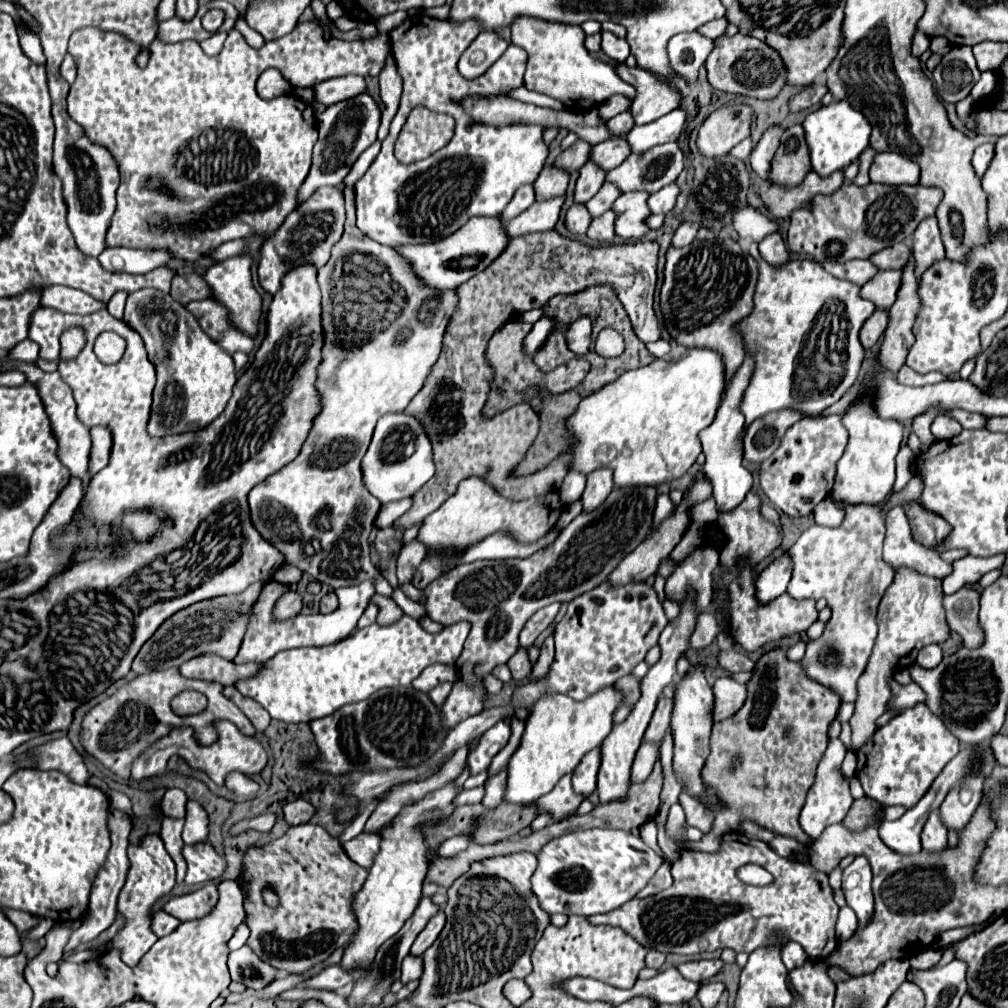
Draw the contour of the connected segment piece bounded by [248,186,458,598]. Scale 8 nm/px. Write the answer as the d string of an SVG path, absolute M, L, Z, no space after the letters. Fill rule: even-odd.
M344 188L344 201L344 234L332 248L330 260L318 270L326 334L324 360L318 368L324 408L316 416L300 456L252 488L248 502L256 530L286 556L286 564L310 570L312 578L336 588L354 586L376 576L376 588L390 598L394 588L370 562L370 532L380 502L364 488L360 462L376 422L388 412L404 410L422 390L442 352L442 338L456 310L458 294L450 290L450 302L444 304L444 300L434 300L442 294L440 290L420 282L416 288L424 292L420 294L422 300L398 304L388 296L386 302L384 264L392 272L388 252L396 250L384 250L382 244L358 230L353 188ZM354 252L376 258L346 258Z

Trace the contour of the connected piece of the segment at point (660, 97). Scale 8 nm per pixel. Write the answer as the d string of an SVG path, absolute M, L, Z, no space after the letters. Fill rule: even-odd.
M618 64L616 72L624 82L636 88L636 98L630 112L638 126L654 122L656 118L678 108L682 102L680 92L670 82L656 78L650 72L644 72L640 68L628 68L626 64Z

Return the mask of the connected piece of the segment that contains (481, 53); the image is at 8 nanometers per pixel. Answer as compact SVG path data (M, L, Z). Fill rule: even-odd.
M480 32L476 40L466 48L458 62L458 70L464 78L478 78L486 72L492 60L496 62L508 48L508 42L500 38L496 32Z

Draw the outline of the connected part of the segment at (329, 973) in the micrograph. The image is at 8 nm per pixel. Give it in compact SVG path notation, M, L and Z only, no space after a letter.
M328 966L324 968L320 974L316 974L314 978L310 978L306 982L308 988L324 988L324 990L336 990L340 986L346 986L348 982L352 982L354 976L344 972L342 966Z

